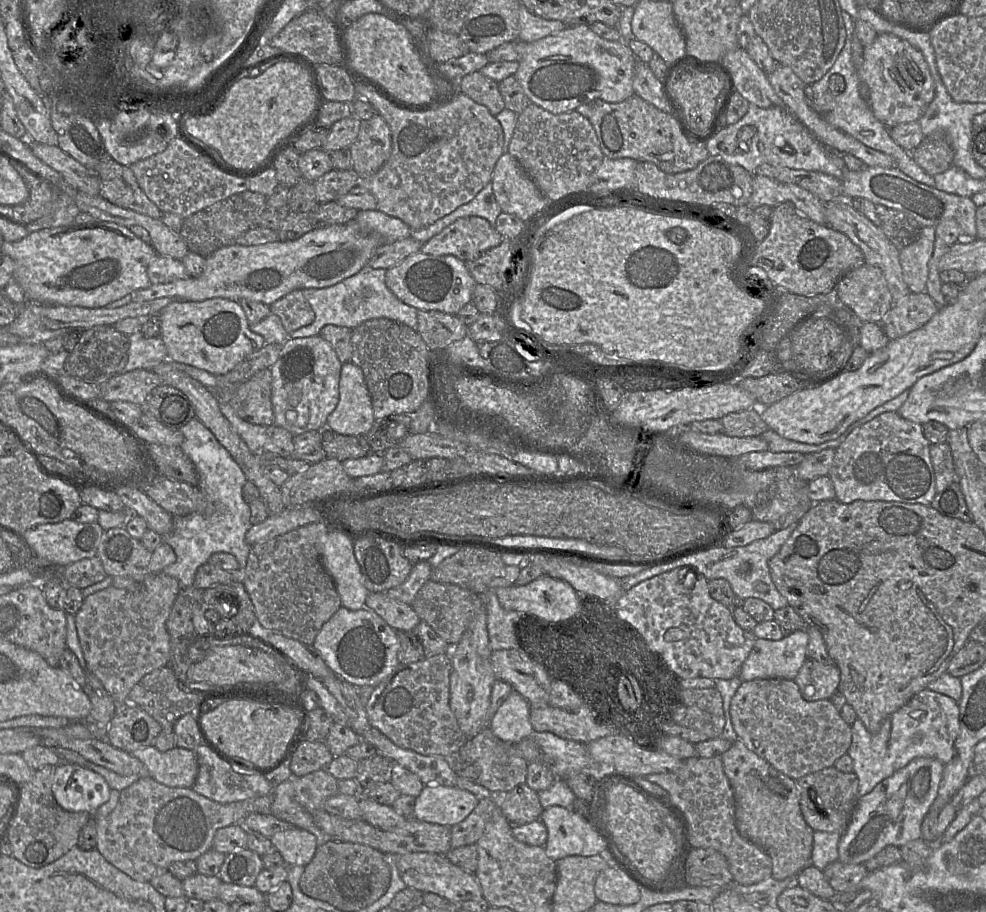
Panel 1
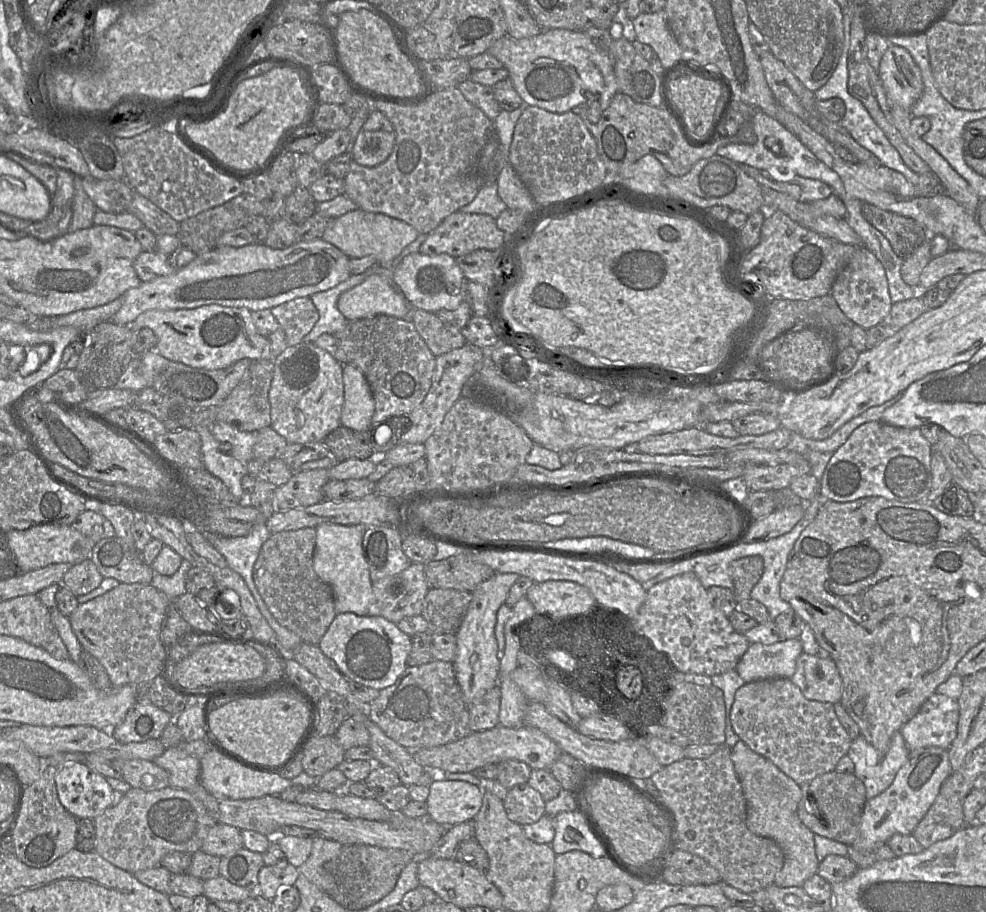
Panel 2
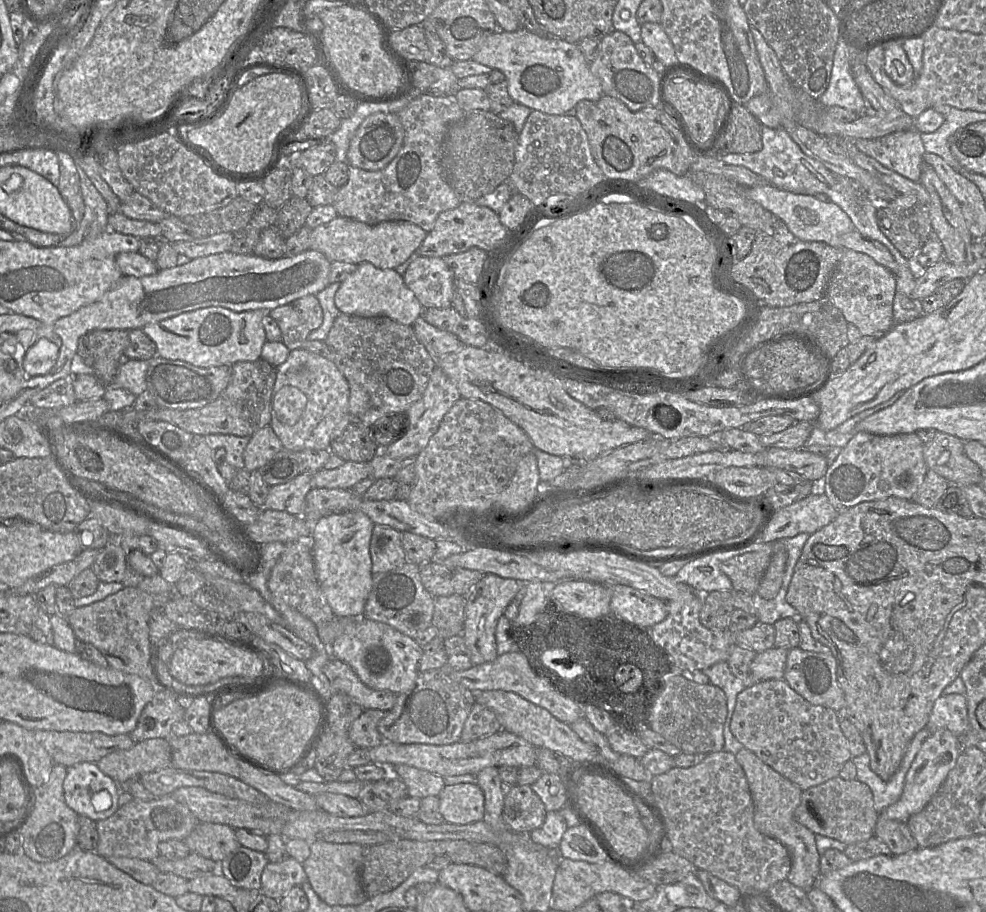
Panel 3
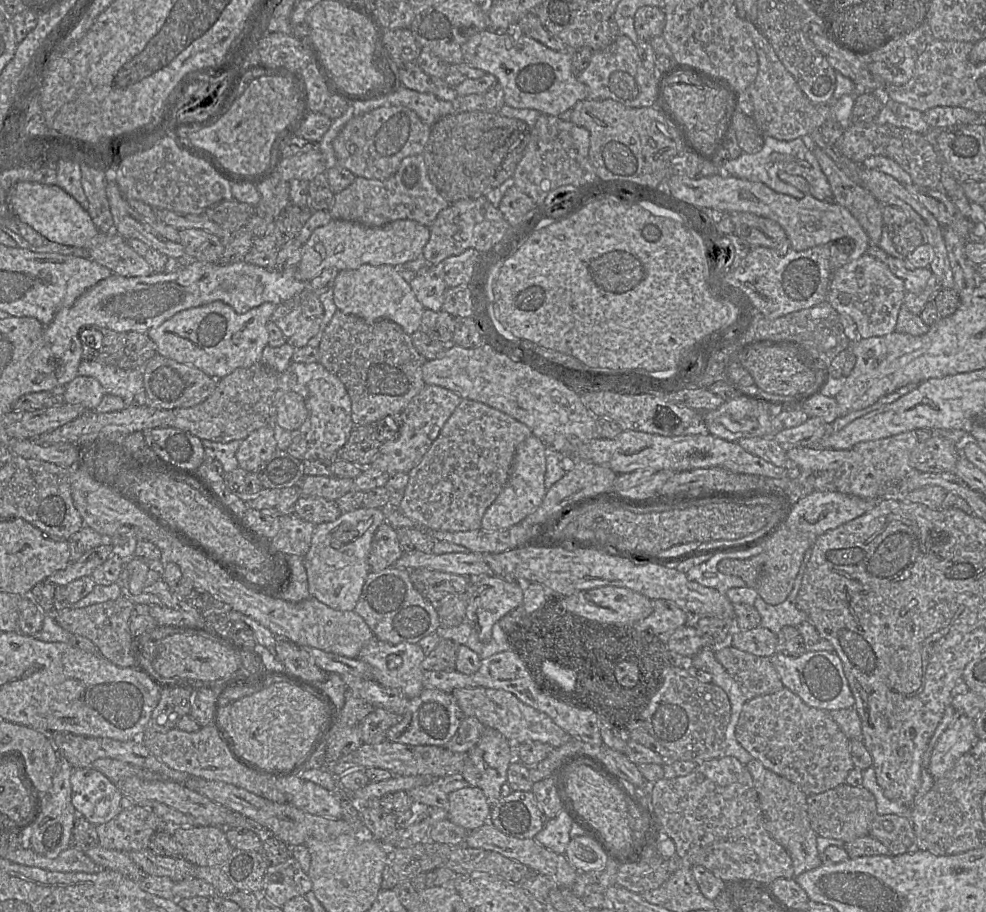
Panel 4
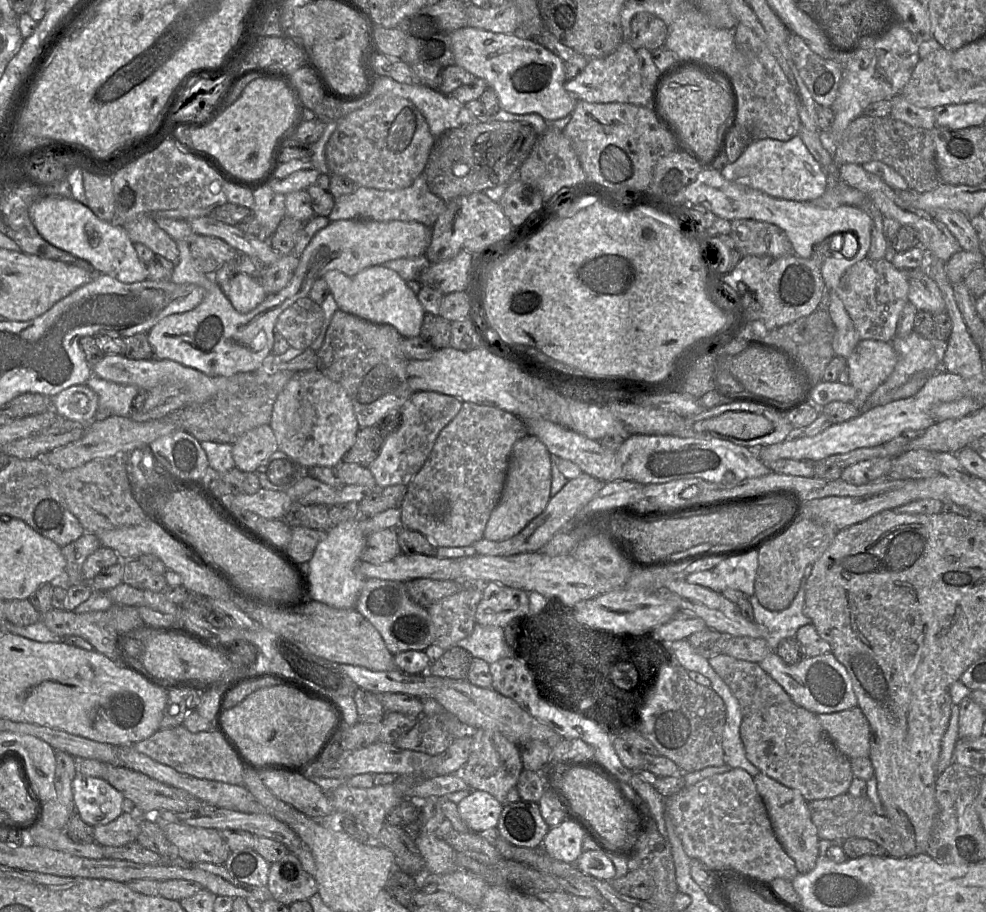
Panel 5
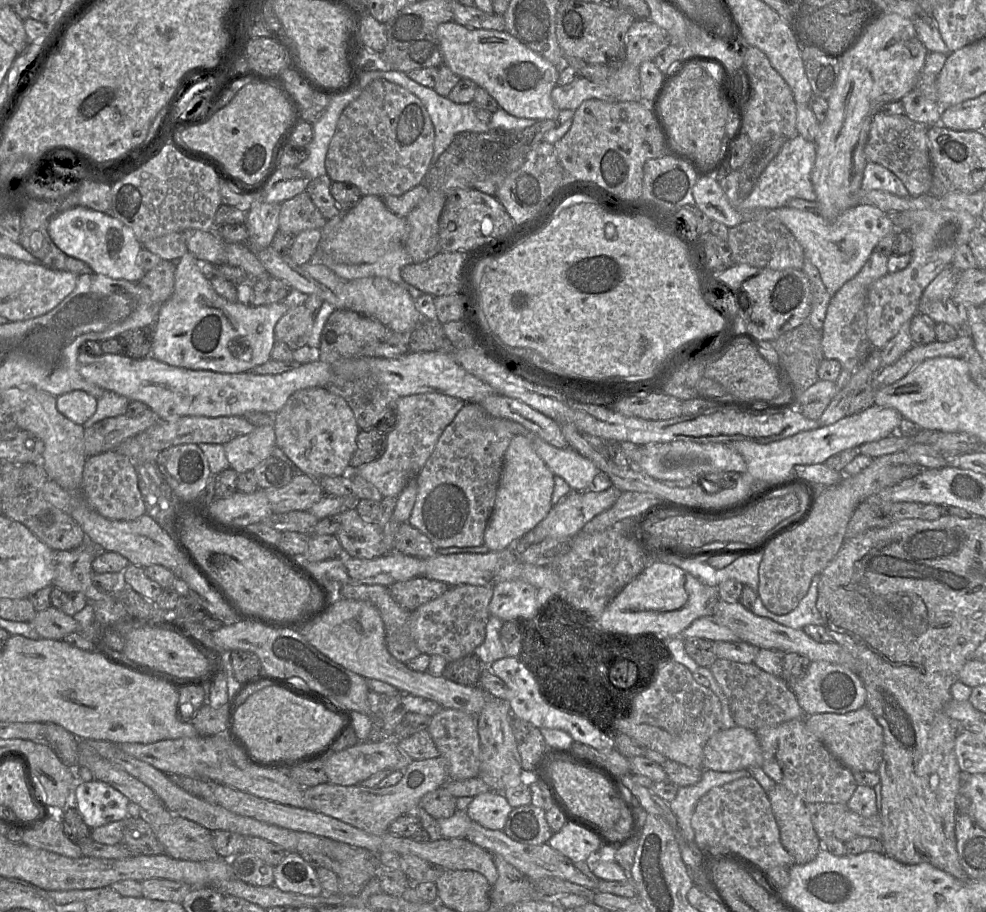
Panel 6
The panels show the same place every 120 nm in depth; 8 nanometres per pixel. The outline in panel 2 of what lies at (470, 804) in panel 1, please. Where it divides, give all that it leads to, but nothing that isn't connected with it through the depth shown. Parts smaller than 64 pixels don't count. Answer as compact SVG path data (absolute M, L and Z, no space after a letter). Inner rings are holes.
M434 780L426 801L428 819L445 827L473 820L482 804L482 790L464 781Z

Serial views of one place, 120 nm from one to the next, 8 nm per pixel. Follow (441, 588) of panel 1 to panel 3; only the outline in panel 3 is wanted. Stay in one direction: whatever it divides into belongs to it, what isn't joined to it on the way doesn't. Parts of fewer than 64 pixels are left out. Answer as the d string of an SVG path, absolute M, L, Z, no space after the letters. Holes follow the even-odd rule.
M465 595L434 597L434 612L431 625L437 630L437 637L446 639L462 634L465 607Z

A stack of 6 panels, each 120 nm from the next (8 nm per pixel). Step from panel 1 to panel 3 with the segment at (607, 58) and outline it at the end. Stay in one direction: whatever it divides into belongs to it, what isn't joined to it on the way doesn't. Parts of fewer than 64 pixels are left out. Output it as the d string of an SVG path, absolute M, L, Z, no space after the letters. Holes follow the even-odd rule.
M525 29L494 32L489 35L472 59L501 71L508 93L519 103L549 115L565 115L582 100L598 101L604 94L600 80L594 76L577 44L547 36L539 37Z

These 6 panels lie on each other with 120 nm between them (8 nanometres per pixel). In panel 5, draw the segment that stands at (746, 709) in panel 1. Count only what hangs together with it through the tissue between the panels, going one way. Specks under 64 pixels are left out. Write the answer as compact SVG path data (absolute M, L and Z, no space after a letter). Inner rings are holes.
M789 701L744 715L740 724L740 737L749 761L760 772L799 790L807 801L848 793L854 779L850 759L838 750L817 715Z

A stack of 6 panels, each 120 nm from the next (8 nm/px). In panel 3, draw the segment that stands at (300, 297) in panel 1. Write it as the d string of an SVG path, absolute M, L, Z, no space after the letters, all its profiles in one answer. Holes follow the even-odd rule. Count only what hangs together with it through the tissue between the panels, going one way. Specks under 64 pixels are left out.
M306 295L268 312L281 330L281 341L290 350L302 348L308 335L323 321L323 311L315 295Z

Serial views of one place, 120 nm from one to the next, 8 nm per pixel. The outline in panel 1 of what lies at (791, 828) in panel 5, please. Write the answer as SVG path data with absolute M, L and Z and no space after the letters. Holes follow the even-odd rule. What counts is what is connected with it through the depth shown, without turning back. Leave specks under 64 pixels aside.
M741 739L722 754L722 760L724 772L735 795L736 828L744 839L771 857L772 877L783 880L811 866L815 831L802 815L800 789L796 780L748 749Z

